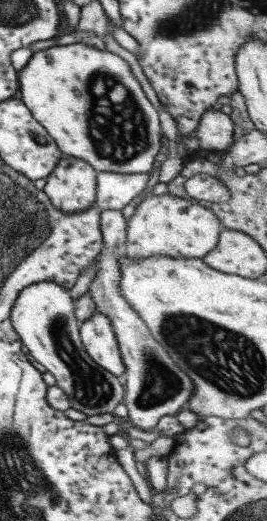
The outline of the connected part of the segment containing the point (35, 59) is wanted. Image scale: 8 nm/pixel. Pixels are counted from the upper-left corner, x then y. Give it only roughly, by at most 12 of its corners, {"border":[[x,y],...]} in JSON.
{"border":[[33,52],[17,97],[64,155],[152,170],[158,112],[124,58]]}

